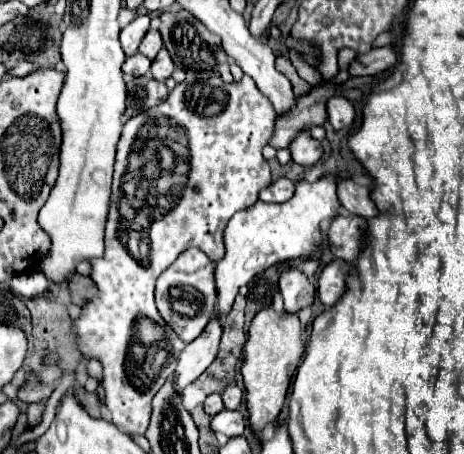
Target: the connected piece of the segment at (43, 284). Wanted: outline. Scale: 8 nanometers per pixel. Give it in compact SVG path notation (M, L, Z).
M41 272L21 274L21 276L13 276L13 280L9 284L9 292L13 292L15 296L21 296L23 300L31 300L31 298L37 298L39 294L43 294L47 286L49 286L49 282Z

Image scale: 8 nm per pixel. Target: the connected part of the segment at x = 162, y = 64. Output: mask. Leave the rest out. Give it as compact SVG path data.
M165 48L159 50L155 60L151 62L151 70L149 72L159 82L165 82L171 76L171 72L173 72L173 60L171 60L171 56L169 56L169 52Z

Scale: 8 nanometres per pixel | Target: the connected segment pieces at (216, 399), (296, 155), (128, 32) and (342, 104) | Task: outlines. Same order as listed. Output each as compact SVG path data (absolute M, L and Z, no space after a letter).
M209 394L207 400L205 400L205 412L207 412L209 416L215 416L215 414L221 412L221 410L223 410L223 400L221 400L221 396L219 396L219 394Z
M309 132L299 134L289 148L291 148L293 162L297 162L297 164L301 164L301 166L313 166L313 164L319 162L321 156L323 156L321 142L319 142L319 140L313 140L313 138L309 136Z
M141 14L137 16L131 24L127 24L123 30L121 30L121 46L123 46L123 52L125 56L133 56L145 36L145 32L149 30L149 16L147 14Z
M345 96L329 98L327 114L329 114L329 122L333 124L335 130L349 128L353 124L353 120L355 120L355 108Z

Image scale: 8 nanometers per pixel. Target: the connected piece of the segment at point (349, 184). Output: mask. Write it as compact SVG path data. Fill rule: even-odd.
M345 178L339 182L337 196L341 200L341 206L347 208L355 216L361 216L365 220L379 216L379 210L375 206L375 202L371 200L371 188L361 186L361 184L353 182L351 178Z

